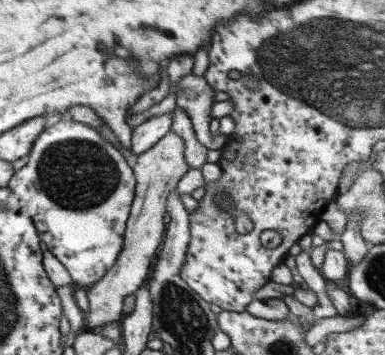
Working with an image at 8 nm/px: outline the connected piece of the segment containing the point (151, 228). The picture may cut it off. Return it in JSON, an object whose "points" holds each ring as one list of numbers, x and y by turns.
{"points":[[170,129,150,149,137,155,136,163,131,168,135,189,125,224,123,246,116,261,106,273,87,289,88,313,85,315,84,331,86,327,89,331,97,331,104,323,120,321,124,315,122,312,124,296,133,294,148,277,165,232,162,217,166,198,170,191,176,188,178,180,189,170,184,162,183,151,184,141]]}

